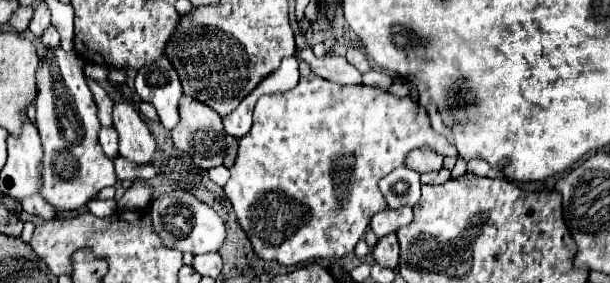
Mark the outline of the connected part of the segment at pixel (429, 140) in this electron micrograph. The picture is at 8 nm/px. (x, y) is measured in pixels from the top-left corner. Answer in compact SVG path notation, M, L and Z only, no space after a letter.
M310 73L308 77L302 77L294 89L290 89L286 93L264 95L264 97L258 99L256 109L254 109L254 125L244 137L238 139L238 153L236 153L234 165L230 167L230 179L224 185L226 199L232 203L232 211L236 215L236 221L246 231L256 255L260 255L264 261L278 261L280 265L290 267L290 265L298 265L298 263L317 259L340 259L340 257L354 251L356 243L366 233L372 215L386 207L386 199L384 199L382 191L378 189L378 181L384 175L388 175L390 171L394 171L396 167L404 165L406 155L410 151L414 151L416 147L432 147L434 151L440 151L442 155L458 157L456 147L444 135L438 135L432 129L426 107L420 105L418 101L414 101L410 95L408 97L396 97L396 95L384 91L384 89L368 87L368 85L338 85L338 83L326 81L326 79Z

